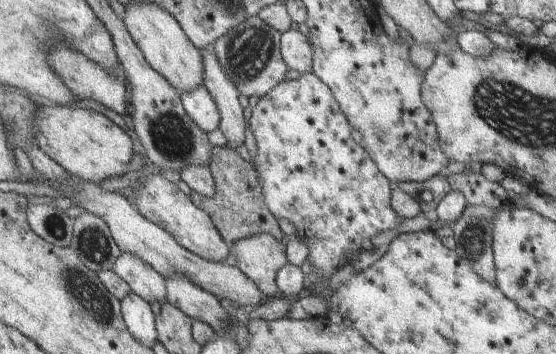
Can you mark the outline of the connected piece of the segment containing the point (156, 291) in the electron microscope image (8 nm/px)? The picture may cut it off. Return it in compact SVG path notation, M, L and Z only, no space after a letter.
M122 252L122 255L114 263L114 273L122 277L130 285L130 289L138 297L160 304L168 302L165 278L157 272L149 263L142 259Z

